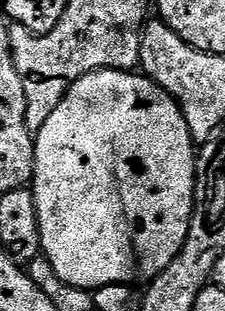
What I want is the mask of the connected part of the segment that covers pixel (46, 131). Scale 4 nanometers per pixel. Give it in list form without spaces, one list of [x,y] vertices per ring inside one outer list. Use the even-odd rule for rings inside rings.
[[[101,68],[99,72],[86,74],[69,88],[62,98],[58,110],[46,118],[46,126],[35,133],[36,170],[32,173],[30,187],[32,197],[38,210],[40,223],[40,247],[42,254],[54,266],[58,278],[75,288],[95,290],[111,284],[130,284],[133,286],[151,282],[182,250],[188,240],[188,231],[192,221],[192,202],[196,199],[196,157],[197,149],[190,130],[186,126],[186,118],[179,104],[169,92],[162,90],[143,74],[135,71],[119,72],[116,68]]]

